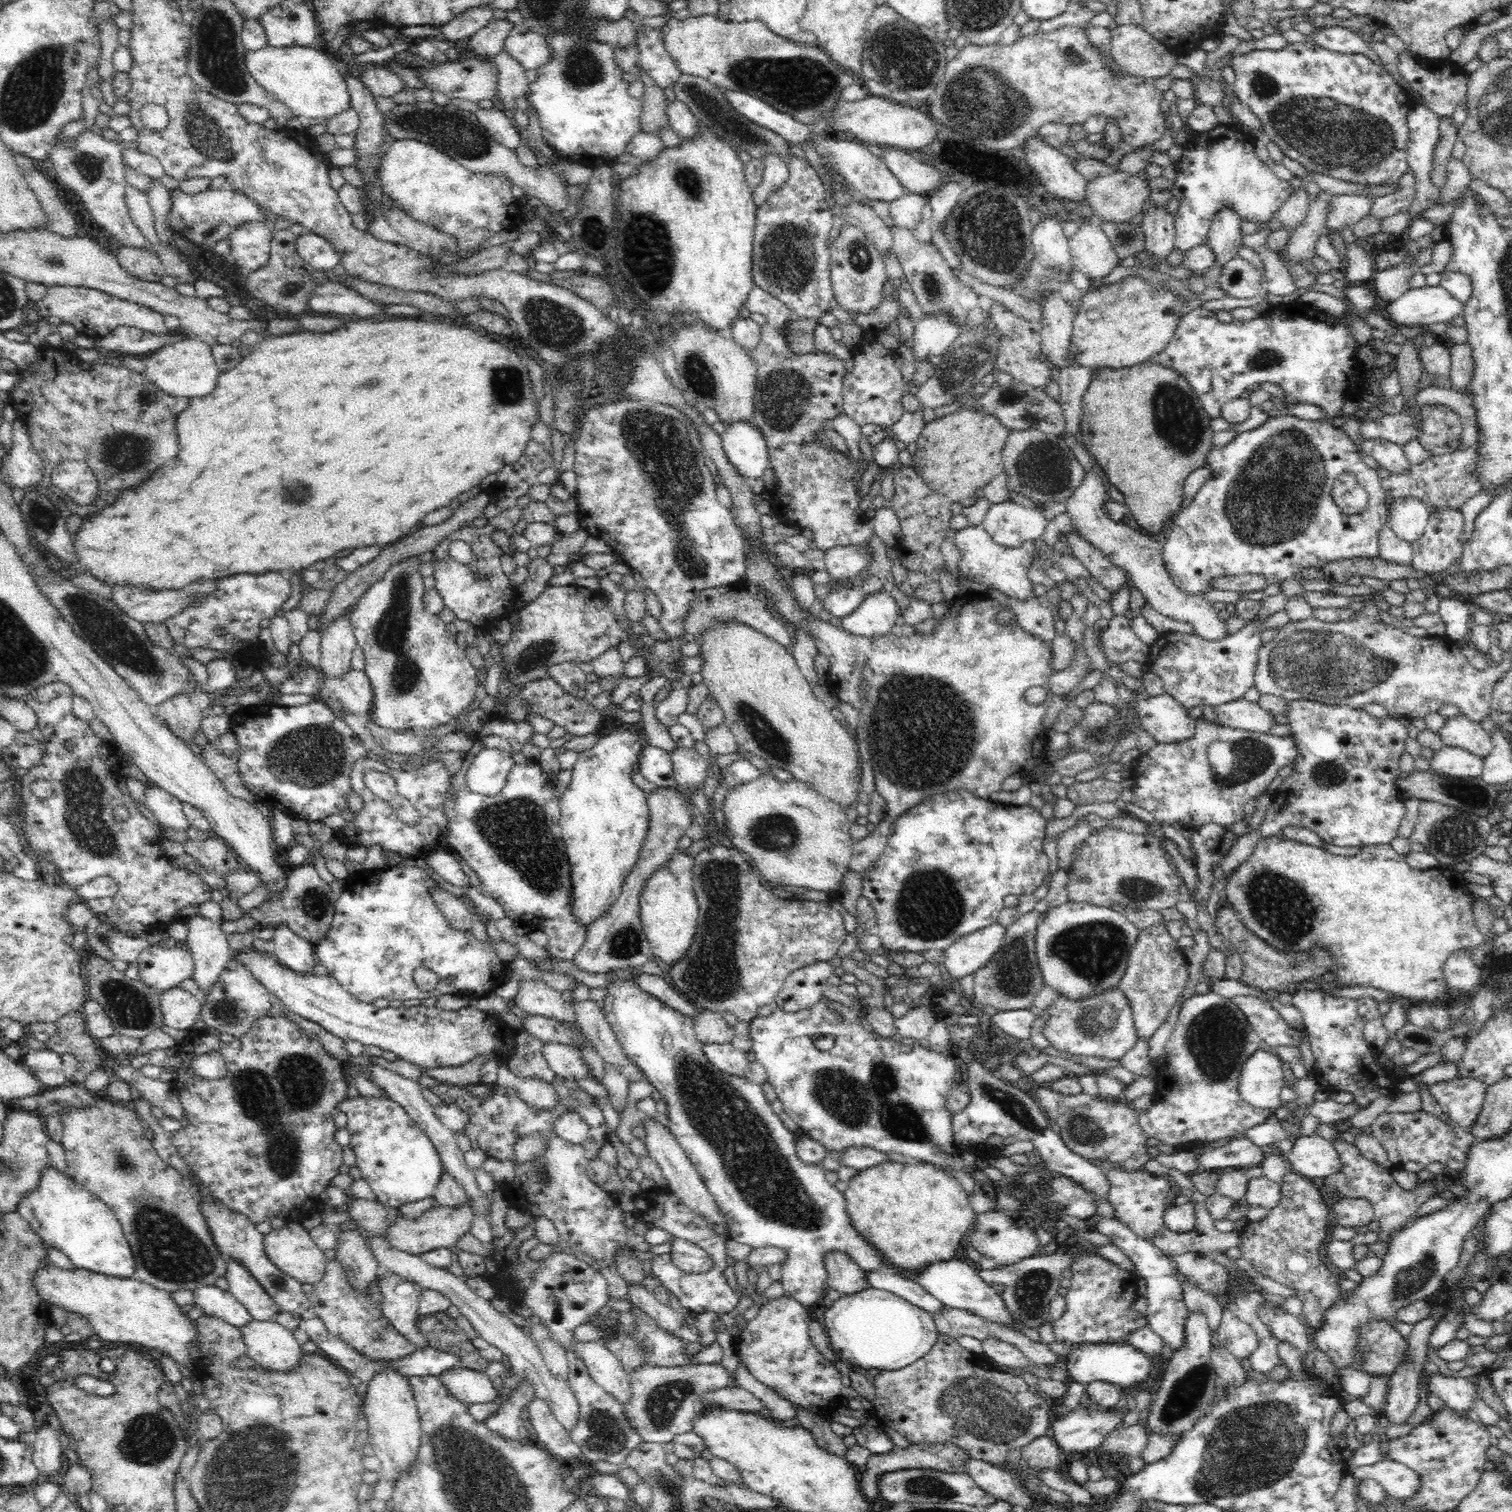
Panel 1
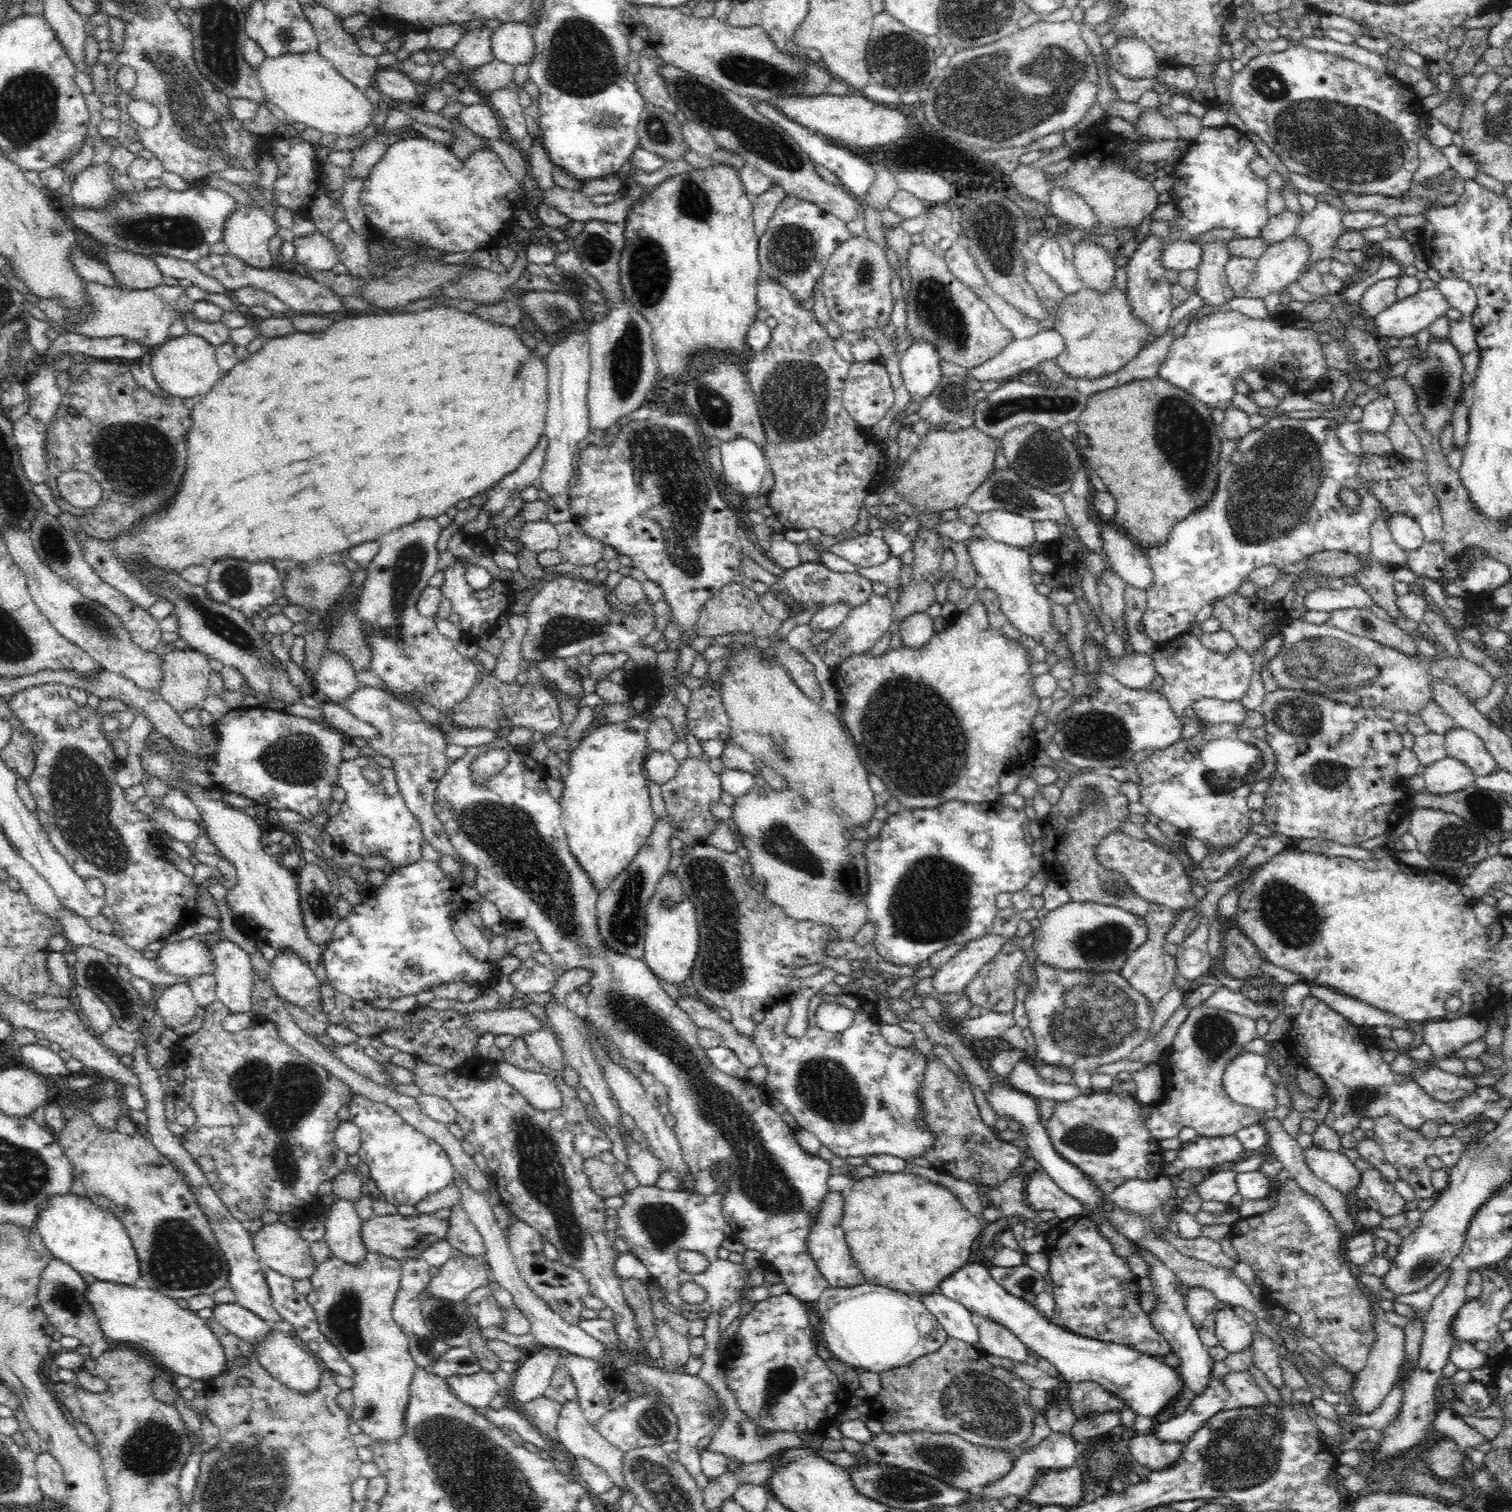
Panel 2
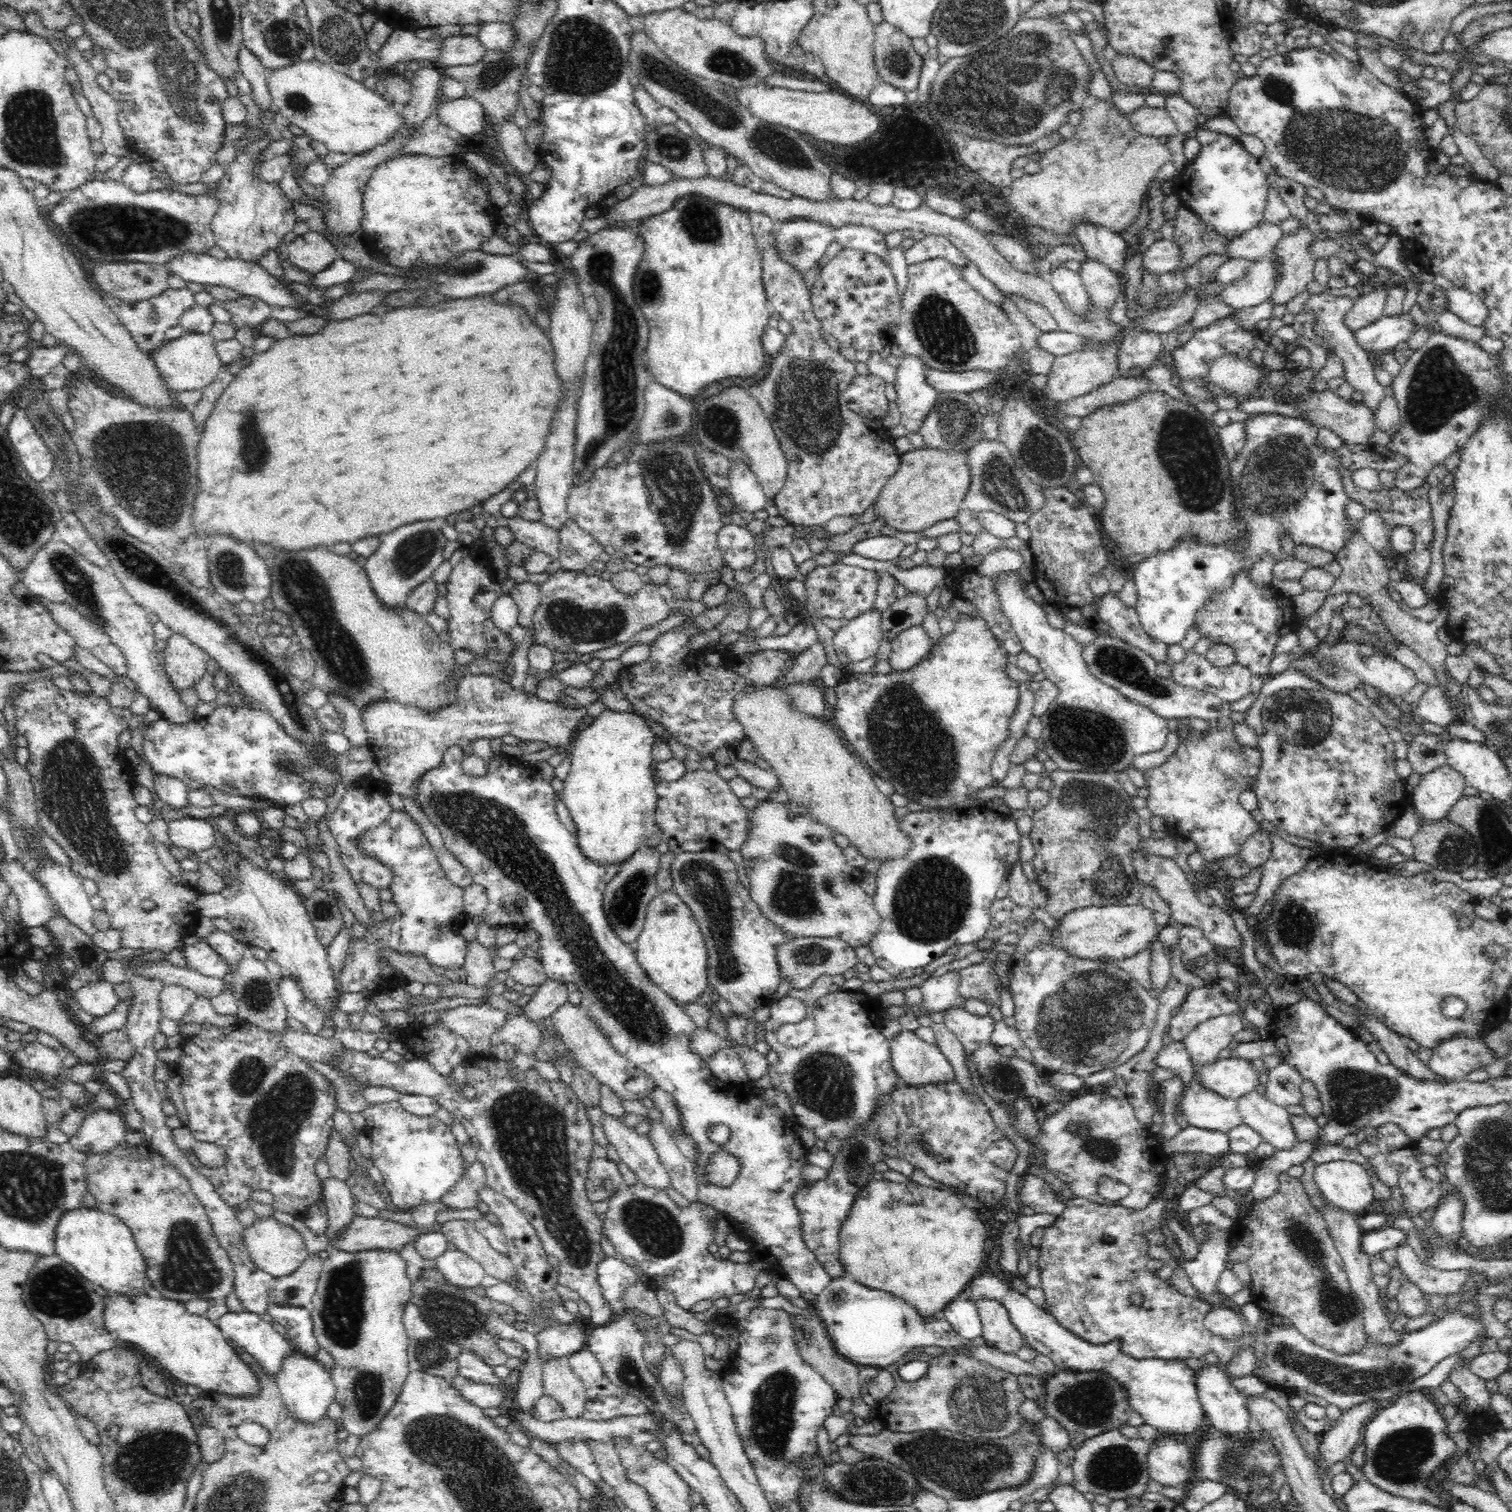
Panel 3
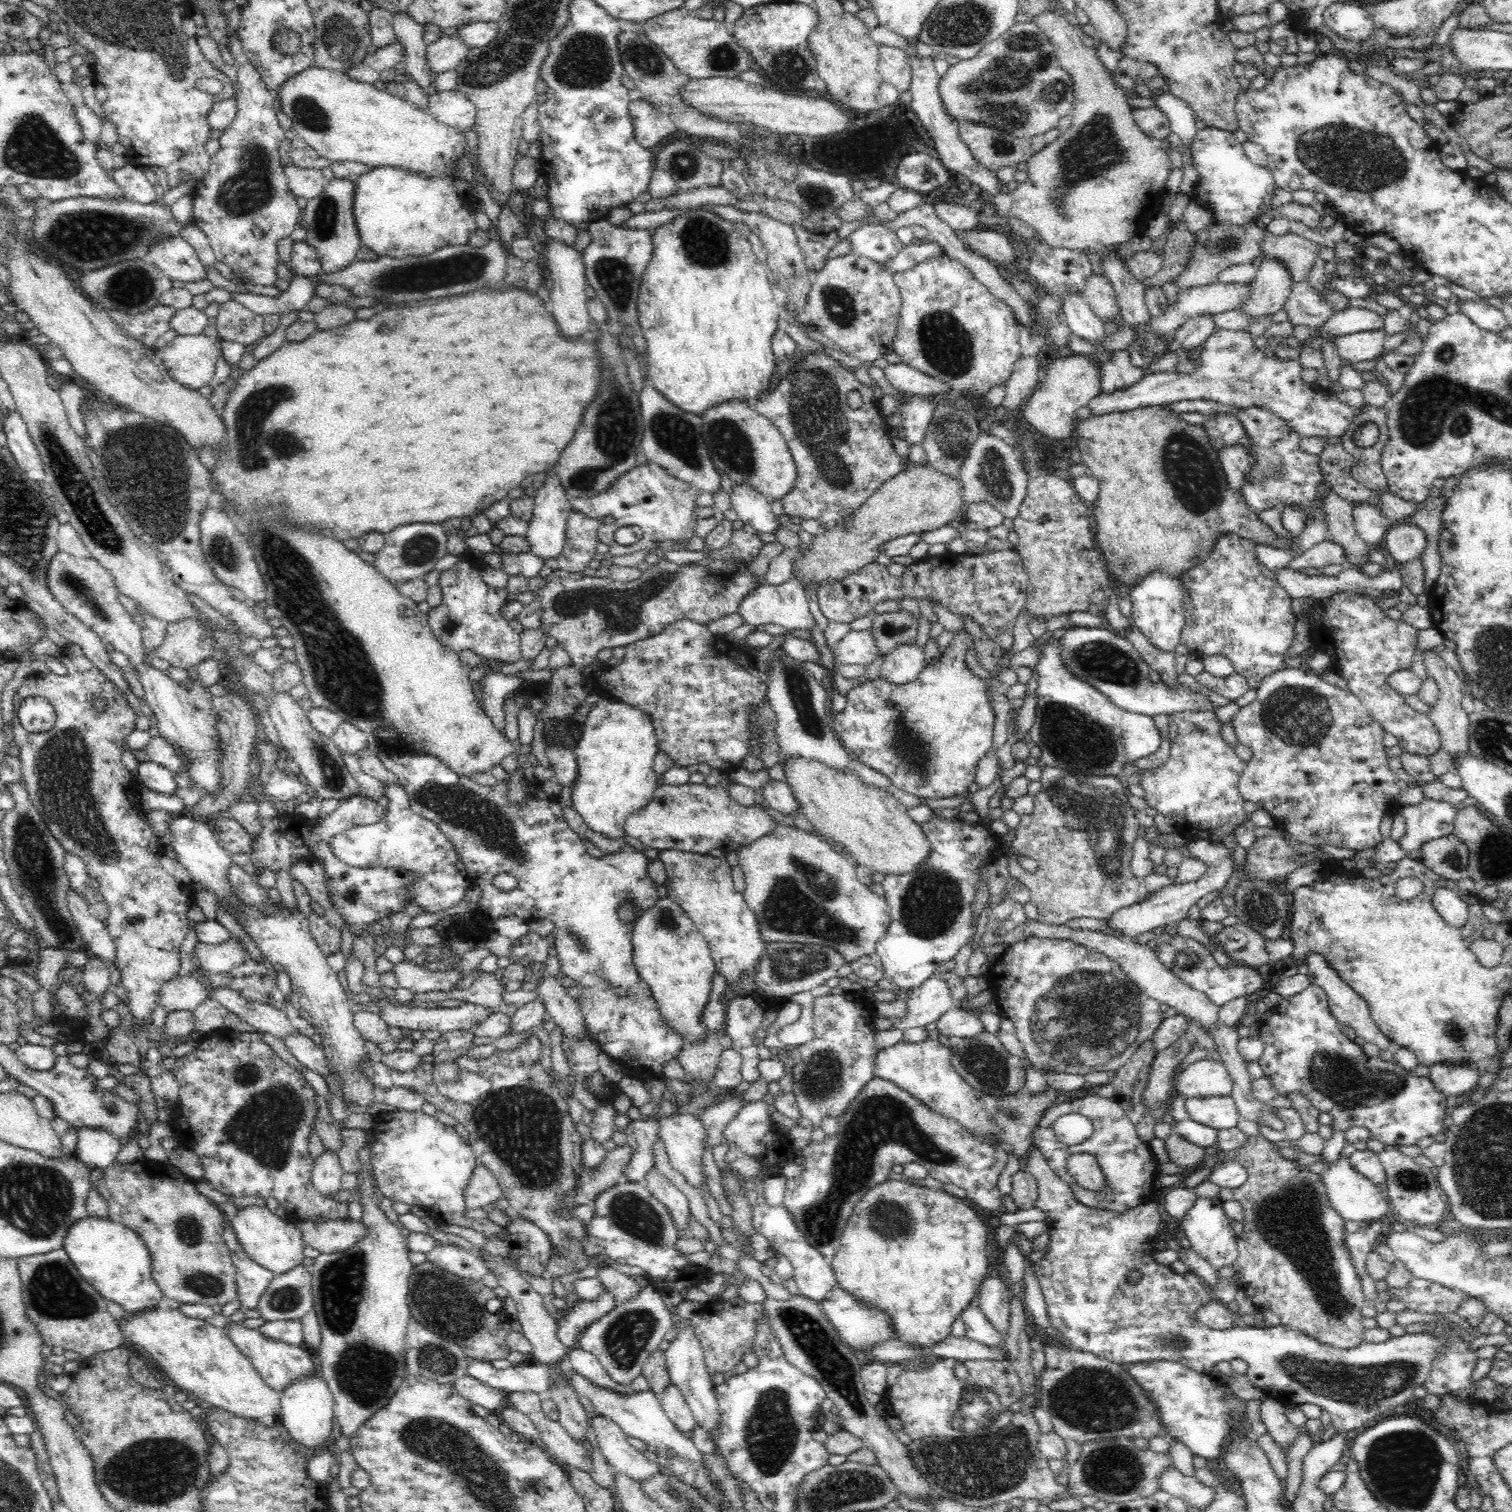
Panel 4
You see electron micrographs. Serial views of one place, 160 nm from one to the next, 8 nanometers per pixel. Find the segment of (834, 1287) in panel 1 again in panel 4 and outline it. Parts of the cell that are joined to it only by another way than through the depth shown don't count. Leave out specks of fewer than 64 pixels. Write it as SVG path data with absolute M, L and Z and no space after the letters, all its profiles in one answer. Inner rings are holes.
M874 1077L852 1100L848 1110L838 1118L839 1129L835 1136L827 1137L821 1144L810 1143L806 1148L794 1152L792 1162L803 1166L799 1177L786 1179L783 1203L792 1213L804 1238L829 1260L838 1252L841 1236L853 1213L856 1203L873 1186L886 1182L894 1164L918 1163L927 1169L932 1178L943 1184L956 1184L966 1190L966 1198L984 1210L999 1210L1003 1194L998 1189L998 1180L1008 1162L1006 1149L998 1143L985 1143L975 1138L956 1119L938 1114L914 1095L893 1082Z

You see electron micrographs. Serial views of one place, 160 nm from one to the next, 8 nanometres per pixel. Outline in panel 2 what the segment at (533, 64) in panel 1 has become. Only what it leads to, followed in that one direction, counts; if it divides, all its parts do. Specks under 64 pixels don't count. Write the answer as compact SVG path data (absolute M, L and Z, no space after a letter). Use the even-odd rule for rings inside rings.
M503 23L492 34L492 52L494 58L515 67L518 64L530 64L535 55L533 30L522 23Z

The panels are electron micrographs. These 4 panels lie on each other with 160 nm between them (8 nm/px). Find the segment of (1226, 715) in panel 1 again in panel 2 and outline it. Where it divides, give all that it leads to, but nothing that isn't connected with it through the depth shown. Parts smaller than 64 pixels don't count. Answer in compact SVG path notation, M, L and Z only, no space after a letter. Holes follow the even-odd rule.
M1200 698L1188 709L1194 717L1212 724L1242 724L1246 720L1246 711L1241 701L1224 702L1216 698Z

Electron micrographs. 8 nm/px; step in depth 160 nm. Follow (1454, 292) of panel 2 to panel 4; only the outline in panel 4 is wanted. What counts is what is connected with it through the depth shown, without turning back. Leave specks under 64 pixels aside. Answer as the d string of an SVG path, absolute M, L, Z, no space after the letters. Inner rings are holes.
M1463 300L1458 311L1463 312L1474 324L1488 332L1498 333L1509 326L1502 311L1484 301Z

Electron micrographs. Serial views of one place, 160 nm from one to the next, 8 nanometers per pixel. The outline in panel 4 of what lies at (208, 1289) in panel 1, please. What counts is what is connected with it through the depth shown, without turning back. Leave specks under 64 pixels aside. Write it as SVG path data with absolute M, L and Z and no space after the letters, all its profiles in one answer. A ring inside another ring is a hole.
M227 1320L227 1325L222 1328L225 1334L234 1342L234 1345L244 1354L254 1366L257 1374L264 1380L264 1383L271 1386L273 1390L282 1392L288 1385L294 1384L296 1380L308 1378L316 1373L312 1356L308 1354L305 1347L298 1347L277 1342L272 1338L267 1338L261 1331L254 1328L246 1328L242 1321L233 1322Z

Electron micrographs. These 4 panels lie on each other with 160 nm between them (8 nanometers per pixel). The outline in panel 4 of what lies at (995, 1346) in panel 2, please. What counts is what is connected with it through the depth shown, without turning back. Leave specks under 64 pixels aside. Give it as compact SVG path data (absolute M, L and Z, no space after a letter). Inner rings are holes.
M985 1277L977 1291L975 1301L990 1325L1002 1336L1010 1327L1009 1294L1009 1289L998 1277Z

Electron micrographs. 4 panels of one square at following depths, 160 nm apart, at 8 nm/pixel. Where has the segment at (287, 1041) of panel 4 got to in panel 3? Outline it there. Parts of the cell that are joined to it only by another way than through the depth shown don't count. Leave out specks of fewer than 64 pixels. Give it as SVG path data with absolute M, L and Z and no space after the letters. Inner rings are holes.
M346 1048L344 1056L330 1060L330 1065L342 1071L348 1079L354 1079L358 1085L386 1086L398 1090L401 1094L418 1094L432 1097L442 1108L446 1108L453 1118L462 1124L470 1136L470 1144L477 1149L477 1158L484 1165L487 1184L499 1194L508 1197L524 1214L535 1228L541 1245L550 1255L558 1259L559 1284L576 1290L591 1308L592 1324L605 1326L614 1320L616 1312L604 1299L602 1286L598 1283L597 1266L607 1256L600 1247L602 1240L602 1215L594 1211L592 1201L588 1199L586 1178L592 1156L593 1126L582 1104L570 1085L562 1081L549 1081L539 1075L532 1067L525 1071L525 1078L516 1080L512 1075L512 1065L507 1060L496 1059L491 1054L473 1052L470 1048L468 1060L458 1064L452 1074L442 1075L426 1060L414 1057L399 1067L382 1057L370 1057L364 1052ZM475 1088L475 1097L468 1099L460 1093Z

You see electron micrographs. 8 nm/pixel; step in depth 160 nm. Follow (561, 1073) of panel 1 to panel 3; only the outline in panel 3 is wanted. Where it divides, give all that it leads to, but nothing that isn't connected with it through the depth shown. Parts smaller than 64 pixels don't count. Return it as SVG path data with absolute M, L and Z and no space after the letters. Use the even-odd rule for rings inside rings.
M516 1013L508 1014L506 1024L492 1034L494 1046L514 1044L524 1054L536 1054L542 1043L540 1026Z

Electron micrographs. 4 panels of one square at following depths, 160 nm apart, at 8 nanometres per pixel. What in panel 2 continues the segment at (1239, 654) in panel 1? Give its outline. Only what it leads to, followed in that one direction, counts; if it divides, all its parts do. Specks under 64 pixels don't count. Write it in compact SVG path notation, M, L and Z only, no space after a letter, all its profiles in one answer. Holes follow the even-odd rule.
M1189 632L1182 633L1164 644L1154 643L1156 652L1151 655L1155 671L1164 679L1161 694L1169 700L1170 706L1174 709L1176 717L1181 721L1184 716L1189 713L1188 709L1192 702L1200 700L1200 698L1216 698L1224 702L1239 701L1246 693L1250 686L1253 673L1253 657L1245 652L1240 646L1228 654L1213 652L1204 646L1200 637L1190 635Z

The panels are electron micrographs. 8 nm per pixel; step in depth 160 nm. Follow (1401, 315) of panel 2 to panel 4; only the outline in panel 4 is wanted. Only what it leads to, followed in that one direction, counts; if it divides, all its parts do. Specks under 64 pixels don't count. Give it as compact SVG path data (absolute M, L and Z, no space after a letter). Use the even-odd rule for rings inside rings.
M1384 327L1375 331L1359 332L1336 338L1335 347L1341 359L1351 363L1381 358L1386 353L1384 342L1388 338Z

